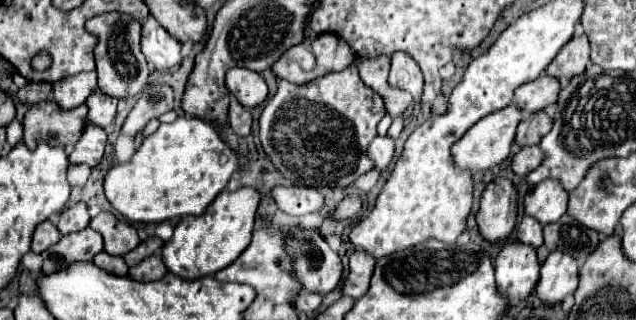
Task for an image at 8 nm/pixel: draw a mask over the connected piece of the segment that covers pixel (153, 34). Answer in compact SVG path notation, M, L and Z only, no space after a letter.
M149 16L143 24L141 48L149 66L155 70L167 70L181 64L181 42L169 36L169 32L153 16Z

